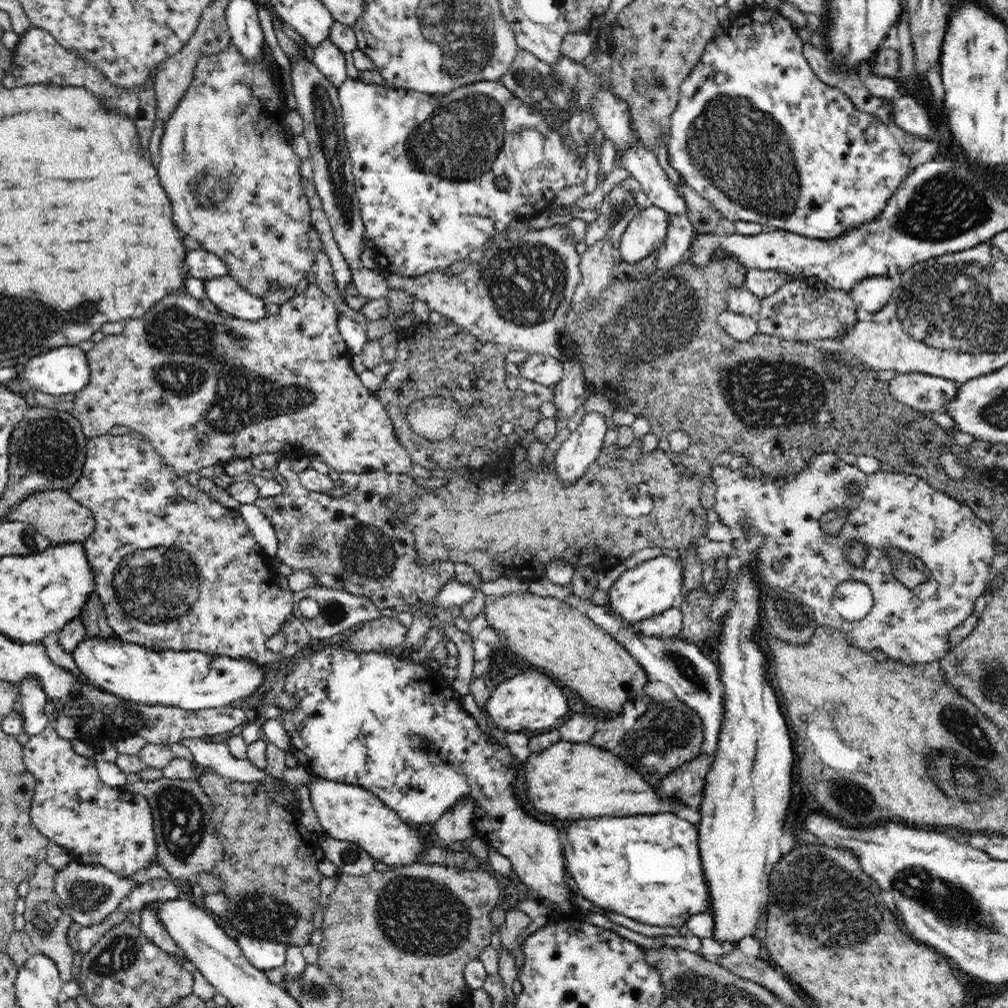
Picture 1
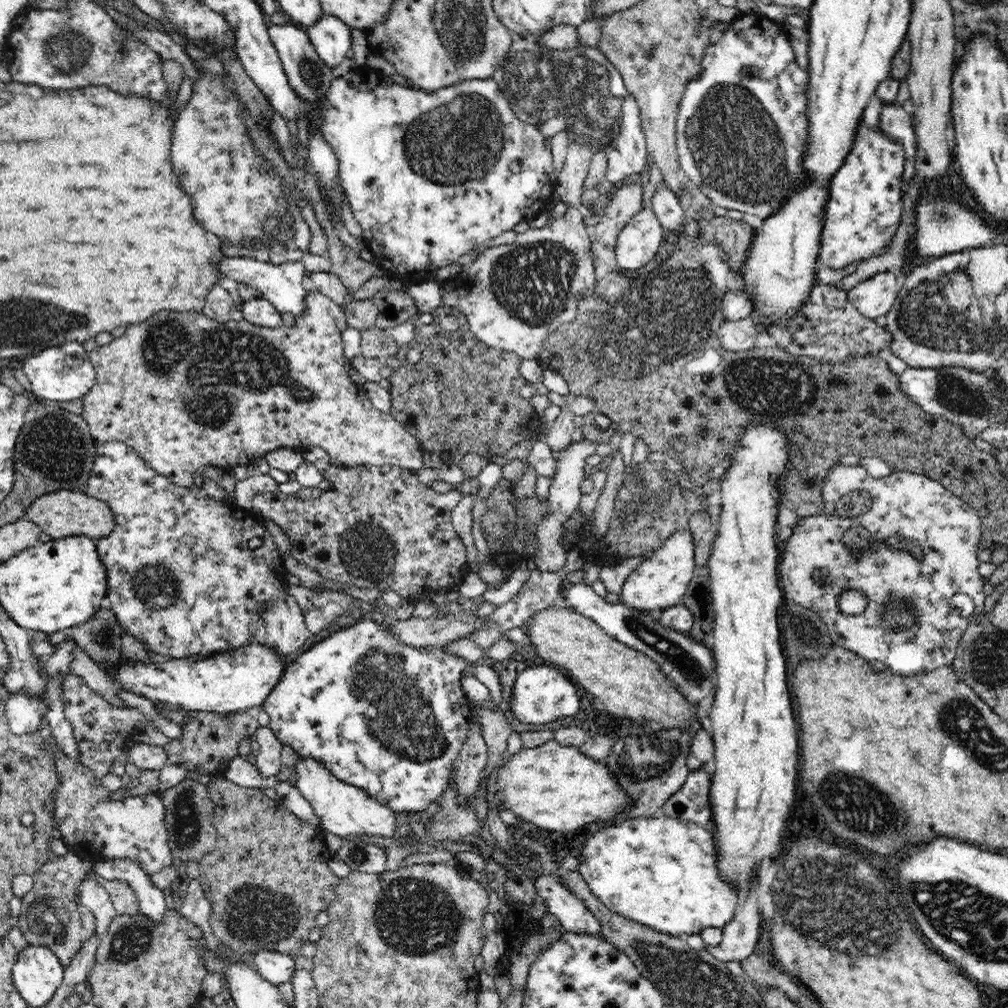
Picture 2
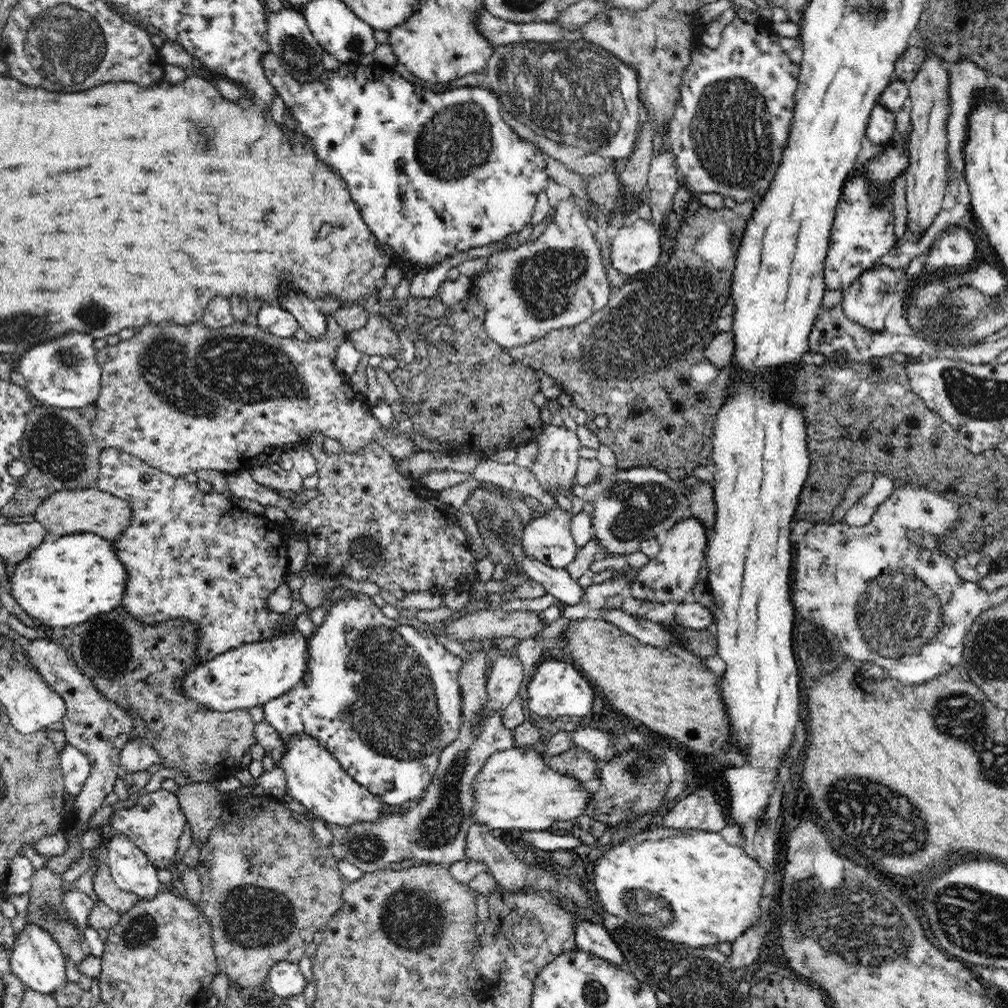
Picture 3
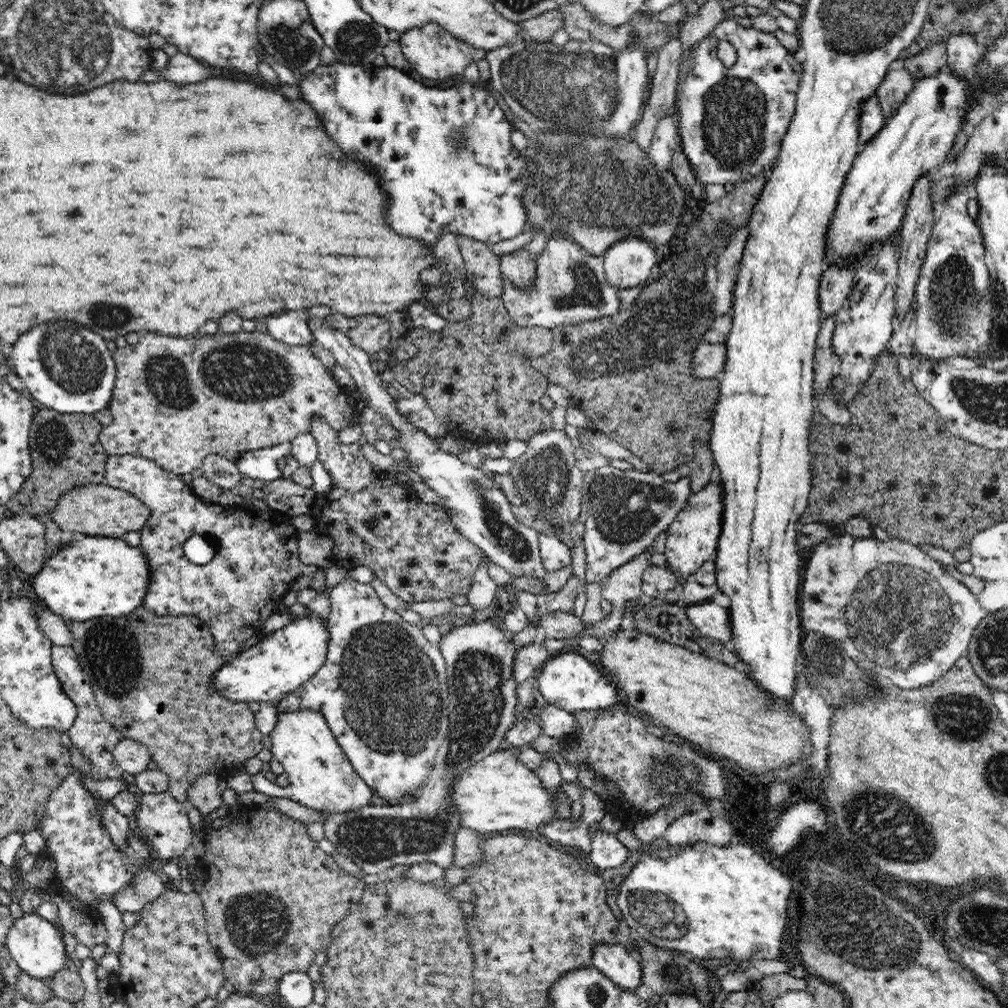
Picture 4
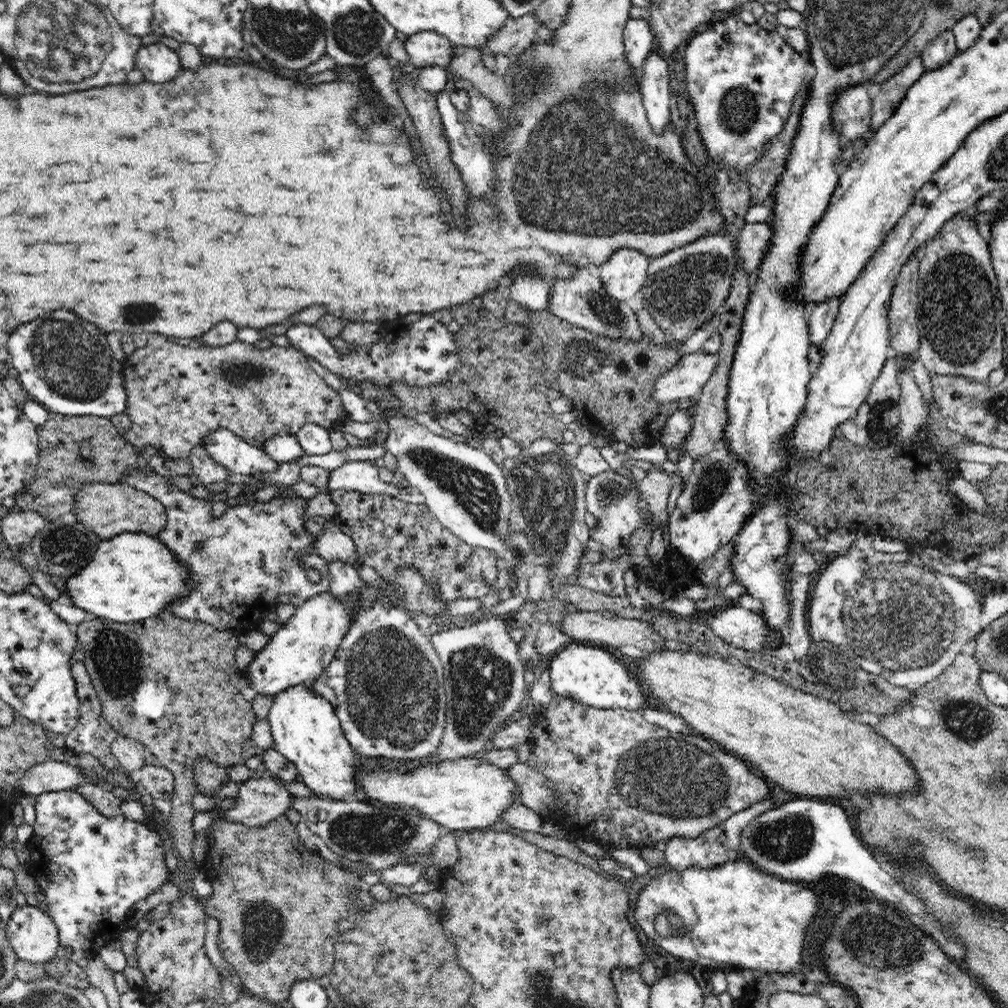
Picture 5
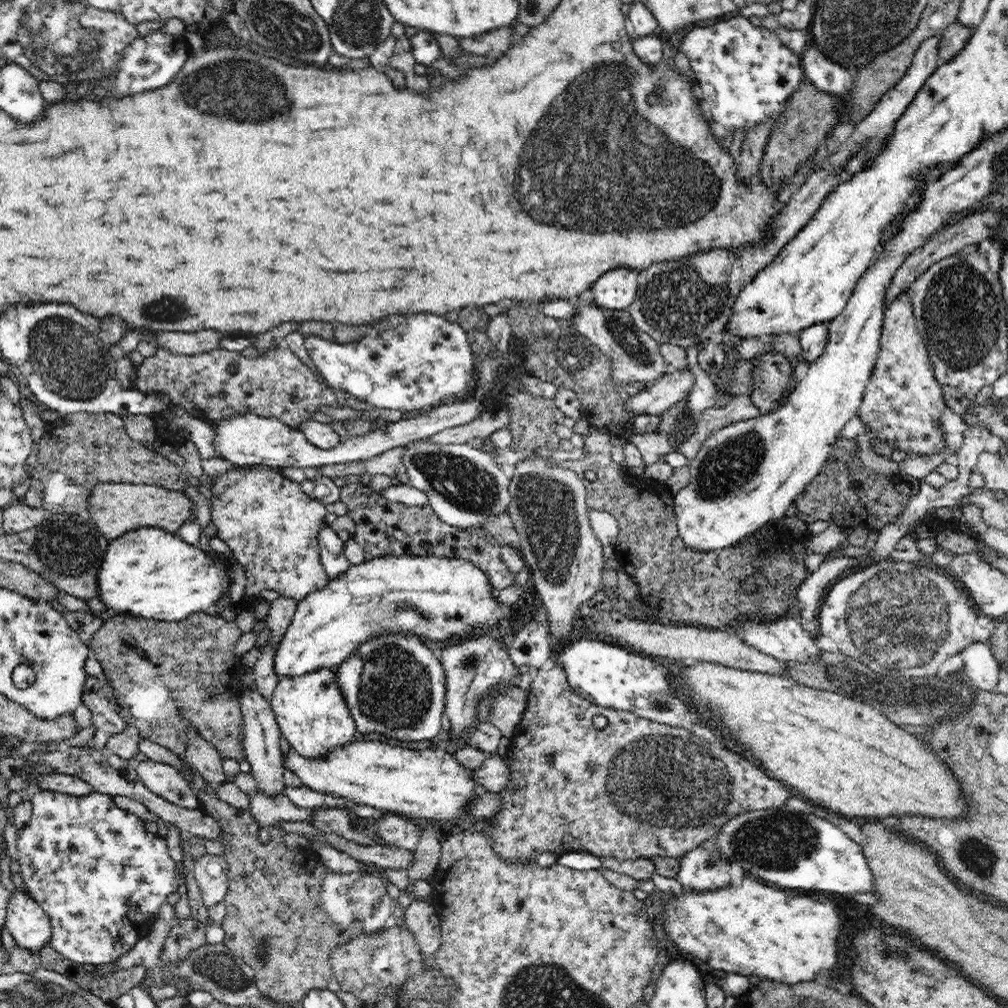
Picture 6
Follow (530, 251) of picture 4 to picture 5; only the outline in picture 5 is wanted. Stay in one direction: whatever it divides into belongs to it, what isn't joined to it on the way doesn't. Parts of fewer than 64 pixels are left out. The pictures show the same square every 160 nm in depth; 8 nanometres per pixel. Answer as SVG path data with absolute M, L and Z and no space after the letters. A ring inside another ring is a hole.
M544 279L540 280L516 280L516 284L510 284L512 301L519 303L530 311L544 311L550 302L551 285Z

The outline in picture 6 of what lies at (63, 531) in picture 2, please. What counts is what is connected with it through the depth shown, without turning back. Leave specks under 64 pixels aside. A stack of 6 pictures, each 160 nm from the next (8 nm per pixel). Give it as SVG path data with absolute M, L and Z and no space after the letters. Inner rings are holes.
M98 483L89 494L88 513L100 533L112 542L140 527L158 527L177 532L185 522L196 517L199 503L190 500L184 491L150 484Z

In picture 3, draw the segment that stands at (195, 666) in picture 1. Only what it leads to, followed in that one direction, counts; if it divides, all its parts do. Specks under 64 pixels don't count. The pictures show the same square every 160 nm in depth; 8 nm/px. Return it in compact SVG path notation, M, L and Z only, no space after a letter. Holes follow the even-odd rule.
M298 632L290 636L277 635L224 652L216 659L201 661L186 674L184 689L190 697L216 712L248 711L254 706L261 707L295 687L306 674L310 659L311 646Z

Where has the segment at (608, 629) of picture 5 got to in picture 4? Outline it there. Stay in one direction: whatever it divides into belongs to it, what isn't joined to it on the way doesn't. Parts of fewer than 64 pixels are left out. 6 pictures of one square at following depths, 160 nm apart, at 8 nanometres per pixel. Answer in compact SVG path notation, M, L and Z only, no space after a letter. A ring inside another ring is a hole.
M556 611L545 614L537 622L537 630L545 639L580 638L588 625L582 623L581 617L573 611Z

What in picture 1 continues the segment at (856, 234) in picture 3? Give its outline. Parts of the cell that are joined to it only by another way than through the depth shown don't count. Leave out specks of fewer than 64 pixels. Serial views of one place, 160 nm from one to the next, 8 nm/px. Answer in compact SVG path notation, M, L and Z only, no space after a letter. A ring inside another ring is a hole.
M756 6L732 16L732 24L728 24L727 35L708 44L703 58L694 71L680 86L680 102L671 116L671 135L669 136L668 154L670 166L686 184L696 189L700 196L712 203L712 206L728 220L742 220L742 222L758 222L766 229L784 229L811 239L836 240L848 230L858 230L868 222L874 222L888 204L891 196L906 182L910 169L910 157L903 153L903 149L896 138L888 132L888 126L874 113L857 110L855 105L840 91L814 73L813 68L806 61L803 54L803 44L799 36L799 29L784 17L778 8Z

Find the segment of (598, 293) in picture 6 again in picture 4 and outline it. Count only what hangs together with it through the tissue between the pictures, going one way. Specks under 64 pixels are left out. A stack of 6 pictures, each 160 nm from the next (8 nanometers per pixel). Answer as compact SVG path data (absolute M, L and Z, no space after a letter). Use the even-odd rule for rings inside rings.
M626 238L603 254L604 274L616 290L642 286L655 276L656 248L640 238Z

